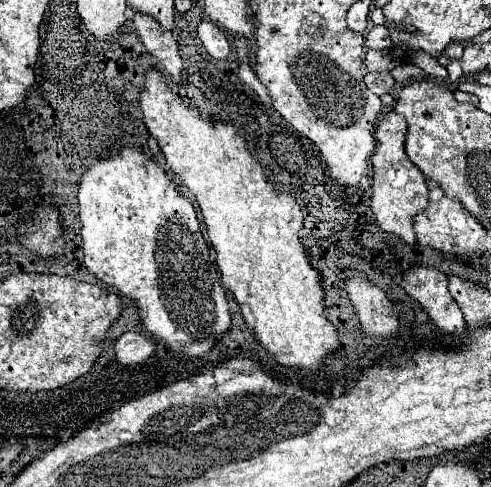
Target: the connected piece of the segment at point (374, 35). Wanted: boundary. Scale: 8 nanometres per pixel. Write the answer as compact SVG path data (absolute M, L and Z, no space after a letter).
M375 25L375 27L367 33L367 37L365 37L365 45L367 45L369 49L375 49L375 51L389 49L391 43L393 43L393 41L391 41L391 33L389 33L389 29L383 27L383 25Z

